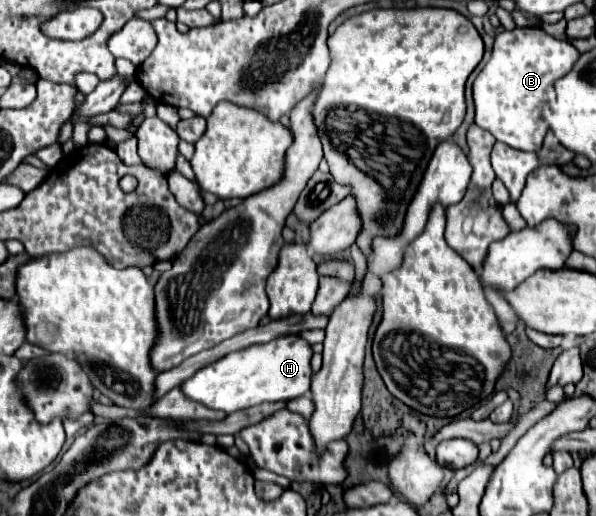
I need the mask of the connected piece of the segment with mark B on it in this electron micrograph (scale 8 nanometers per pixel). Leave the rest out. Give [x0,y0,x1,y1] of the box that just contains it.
[474,28,580,152]

